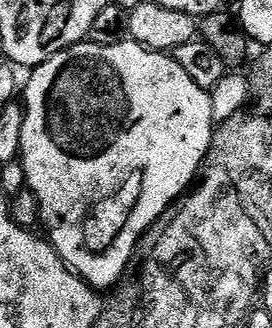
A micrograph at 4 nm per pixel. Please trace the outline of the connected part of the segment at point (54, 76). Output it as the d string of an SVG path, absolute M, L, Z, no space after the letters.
M122 38L115 44L91 44L73 42L62 52L54 51L28 73L29 81L24 81L25 104L21 118L21 150L19 163L25 172L25 188L37 199L40 223L45 224L44 235L59 258L70 270L80 276L94 290L112 289L121 280L125 267L133 259L142 236L157 223L157 219L194 183L199 169L205 162L205 155L213 141L215 121L211 114L210 93L195 86L191 78L168 52L156 52L139 46L134 40Z

